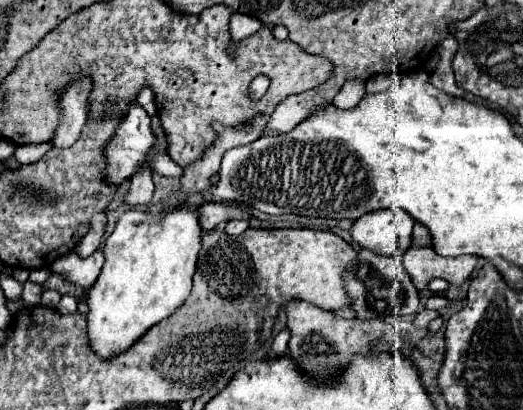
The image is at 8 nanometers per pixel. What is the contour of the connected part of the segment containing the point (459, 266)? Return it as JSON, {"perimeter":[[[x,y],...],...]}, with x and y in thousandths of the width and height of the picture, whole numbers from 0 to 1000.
{"perimeter":[[[792,546],[788,600],[772,615],[769,644],[788,673],[788,688],[799,707],[811,707],[826,678],[849,678],[853,688],[880,698],[899,678],[914,629],[910,624],[872,624],[849,629],[826,605],[826,576],[807,546]]]}

